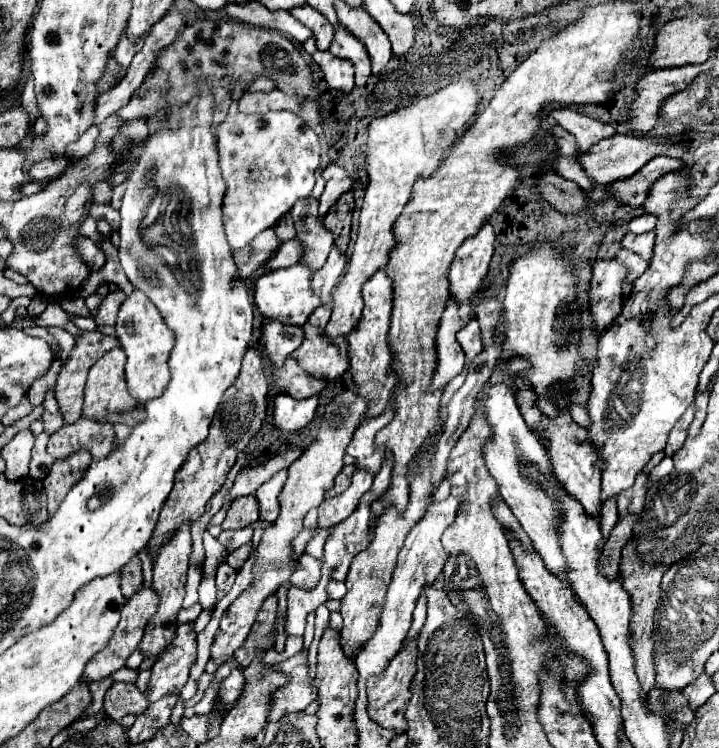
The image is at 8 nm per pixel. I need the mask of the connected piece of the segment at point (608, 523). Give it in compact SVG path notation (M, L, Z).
M607 500L607 502L601 506L601 520L599 520L599 526L601 526L603 538L601 538L599 544L597 544L599 552L603 550L603 544L607 542L609 532L611 532L613 526L617 524L617 518L619 518L619 514L617 514L617 504L615 504L615 500Z

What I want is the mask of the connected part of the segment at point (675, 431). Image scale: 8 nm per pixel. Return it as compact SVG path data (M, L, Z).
M691 404L691 406L687 408L687 412L681 416L681 420L673 427L669 433L664 449L665 454L675 454L677 450L682 448L687 439L687 430L689 430L689 426L691 426L691 422L693 422L693 412L695 412L695 406Z

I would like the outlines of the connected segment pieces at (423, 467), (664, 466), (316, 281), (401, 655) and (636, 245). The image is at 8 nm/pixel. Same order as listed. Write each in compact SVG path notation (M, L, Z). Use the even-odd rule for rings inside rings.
M427 448L427 452L423 452L417 458L417 464L415 464L417 470L413 470L413 480L409 480L411 490L413 490L411 498L409 498L409 508L403 514L393 512L393 508L389 508L389 512L385 512L381 516L381 520L377 520L371 544L355 556L355 560L349 568L349 574L347 574L347 580L345 580L347 594L341 600L341 616L343 616L341 646L345 650L345 656L349 656L349 658L355 658L361 652L361 648L365 646L365 642L375 634L375 630L379 626L387 586L391 582L391 574L395 570L397 554L401 550L405 534L409 534L409 530L417 524L417 520L421 520L427 506L433 502L431 472L429 472L429 466L433 462L433 452L435 452L435 448Z
M665 456L653 470L651 470L651 474L649 474L649 482L647 482L647 488L651 488L653 484L657 484L661 478L665 478L669 472L673 470L673 460L671 460L671 456Z
M333 248L325 266L317 272L317 276L313 274L313 292L321 298L323 306L331 302L331 292L345 270L345 262L347 262L345 254L341 254L337 248Z
M411 640L407 644L407 648L399 650L397 656L387 664L385 672L379 676L371 676L367 680L367 698L369 698L369 716L373 716L373 720L381 726L381 728L391 728L391 730L405 730L407 728L407 720L405 720L405 708L409 704L411 692L409 692L409 684L413 678L413 660L417 658L417 642Z
M655 231L646 232L641 235L635 235L629 232L629 234L622 239L621 244L624 248L631 250L643 259L649 261L654 256L655 240Z

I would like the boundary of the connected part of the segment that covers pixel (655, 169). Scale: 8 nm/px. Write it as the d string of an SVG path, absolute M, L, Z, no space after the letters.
M657 156L651 162L647 162L639 172L635 172L629 178L617 180L609 184L609 194L619 200L621 204L629 206L641 206L647 200L649 188L667 172L677 172L685 168L683 160L669 158L669 156Z

